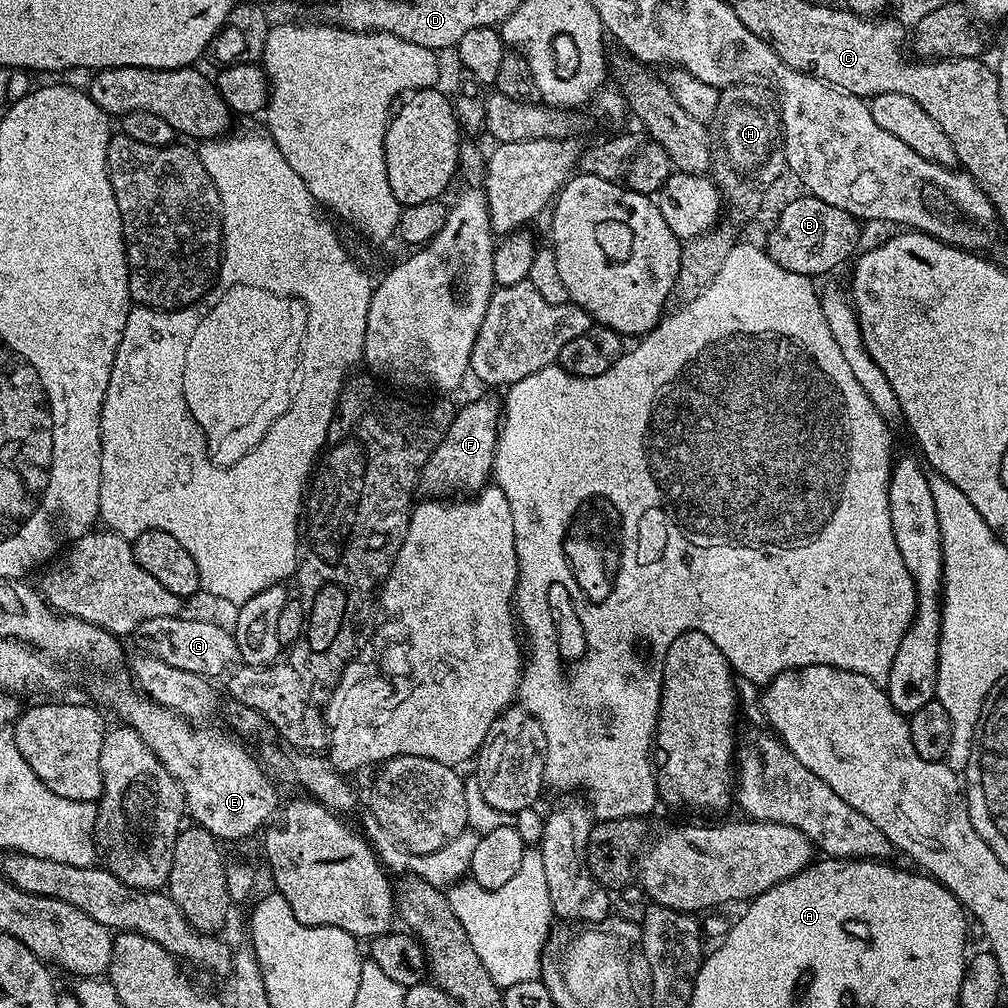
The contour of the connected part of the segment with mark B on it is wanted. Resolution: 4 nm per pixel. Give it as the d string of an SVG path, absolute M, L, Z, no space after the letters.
M811 194L803 195L790 201L781 210L780 217L773 222L772 229L768 232L766 251L770 259L782 266L782 270L817 278L816 276L834 271L839 264L847 265L857 255L861 247L862 224L855 216L846 214L846 210L830 206L830 202L822 202Z

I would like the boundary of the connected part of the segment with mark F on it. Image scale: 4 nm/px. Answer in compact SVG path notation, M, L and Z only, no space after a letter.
M472 400L465 408L461 407L450 422L442 442L430 454L424 469L420 471L419 487L428 494L472 494L485 487L493 475L492 463L496 453L496 443L500 437L502 404L497 400Z

